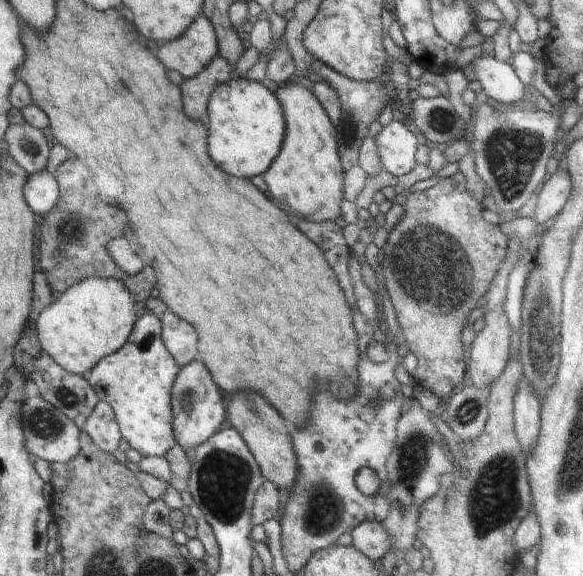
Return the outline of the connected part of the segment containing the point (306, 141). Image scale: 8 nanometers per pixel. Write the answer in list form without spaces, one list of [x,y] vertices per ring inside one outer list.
[[[298,83],[283,84],[277,90],[277,100],[282,106],[285,117],[285,136],[279,154],[273,159],[271,166],[265,171],[265,182],[273,198],[289,212],[289,216],[299,214],[306,221],[323,221],[335,219],[339,214],[339,206],[343,200],[343,165],[339,164],[335,144],[335,128],[332,120],[316,94]]]

